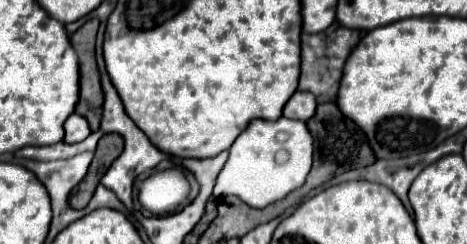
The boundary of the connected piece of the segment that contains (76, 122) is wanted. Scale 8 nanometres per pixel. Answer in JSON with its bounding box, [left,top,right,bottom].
[64,114,90,144]

